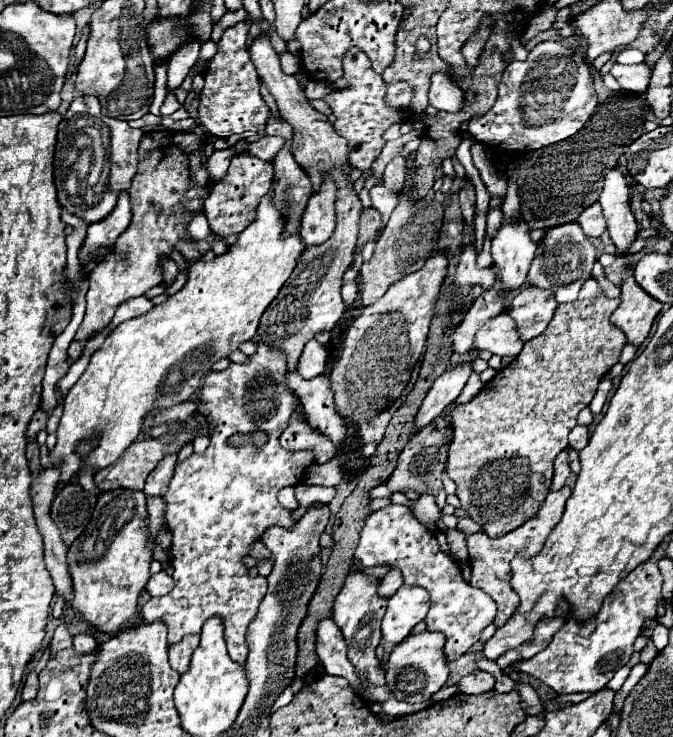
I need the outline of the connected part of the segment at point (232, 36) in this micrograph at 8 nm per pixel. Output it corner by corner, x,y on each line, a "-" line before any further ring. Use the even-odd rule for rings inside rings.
247,20
239,22
233,28
227,28
223,38
217,42
219,46
217,54
209,60
207,70
203,74
205,88
199,94
199,100
201,100
199,118
201,118
201,124
219,138
227,138
231,134
241,134
247,130
265,134
269,106
259,94
259,76
245,48
247,32
249,32

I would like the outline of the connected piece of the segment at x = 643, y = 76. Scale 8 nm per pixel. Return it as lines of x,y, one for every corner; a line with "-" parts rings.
645,62
633,64
633,66
615,64
611,68
611,74
617,78
617,82
621,84
621,88
625,88
629,92
645,92
645,88
649,88
651,72
653,70

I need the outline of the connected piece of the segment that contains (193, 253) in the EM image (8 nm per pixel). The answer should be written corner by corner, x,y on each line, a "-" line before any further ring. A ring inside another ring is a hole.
157,130
157,132
147,132
143,134
141,146
139,146
139,170
133,178
131,190
129,190
129,198
131,198
131,224
129,228
119,236
117,244
113,246
113,250
109,252
109,256
105,256
97,268
93,270
93,274
89,274
89,292
87,292
87,312
85,318
69,346
69,360
75,362
87,340
101,332
113,318
117,306
133,296
143,296
149,288
157,286
163,282
163,272
159,262
167,256
171,256
173,250
181,252
181,256
187,262
197,262
201,258
201,254
197,252
197,248
193,246
195,240
189,236
189,232
185,232
185,212
203,212
203,198
209,194
211,188
211,180
209,180
209,172
203,164
203,158
209,158
215,152
213,142
207,134
197,134
197,132
179,132
179,130

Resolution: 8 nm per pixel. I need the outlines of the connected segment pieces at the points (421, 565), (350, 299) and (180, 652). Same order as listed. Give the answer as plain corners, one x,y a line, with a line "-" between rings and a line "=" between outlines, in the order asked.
389,504
387,508
375,510
367,518
359,546
355,548
355,562
365,568
389,564
391,568
399,568
403,572
405,584
415,584
429,590
431,608
425,618
427,630
437,630
447,636
447,660
457,660
463,656
495,618
497,606
493,600
463,580
459,564
449,554
441,552
435,534
425,528
407,506
=
353,280
353,282
343,284
341,294
343,294
343,302
345,302
345,306
351,306
351,304
359,298
359,286
357,286
357,282
=
199,634
185,636
177,644
171,644
171,648
169,648
169,662
171,662
171,666
179,674
187,672
189,662
191,662
191,656
193,656
193,652
195,652
197,646
199,646

